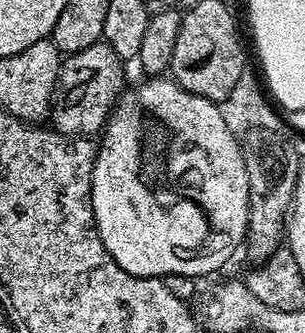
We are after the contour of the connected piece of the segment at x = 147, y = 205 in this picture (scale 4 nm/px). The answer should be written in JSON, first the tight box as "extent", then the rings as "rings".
{"extent":[90,76,250,280],"rings":[[[150,76],[145,80],[147,82],[140,83],[135,90],[126,88],[118,95],[114,108],[106,119],[104,133],[101,135],[102,143],[100,141],[97,143],[90,177],[90,207],[94,213],[94,226],[98,230],[98,239],[104,244],[112,260],[116,260],[116,264],[120,264],[124,272],[137,278],[164,279],[167,275],[182,275],[198,280],[201,279],[201,274],[216,273],[237,252],[238,245],[248,238],[250,229],[248,168],[242,149],[234,139],[231,123],[219,103],[210,102],[204,96],[188,92],[170,76]]]}

